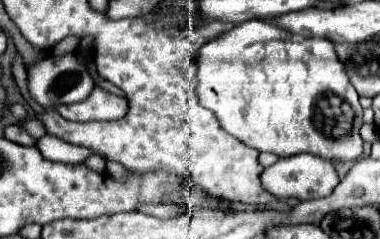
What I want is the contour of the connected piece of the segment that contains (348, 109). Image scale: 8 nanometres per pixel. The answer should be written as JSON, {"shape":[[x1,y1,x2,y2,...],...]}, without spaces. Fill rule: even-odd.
{"shape":[[251,19,207,41,195,57,187,57,185,61,179,61,179,65,189,79,191,73,195,75,193,81,199,103,215,113,219,125,227,133,257,151,269,151,279,157,313,153,329,161,355,161,363,153,363,141,359,137,363,109,359,105,359,95,349,83,345,65,329,39,293,35,271,21]]}

